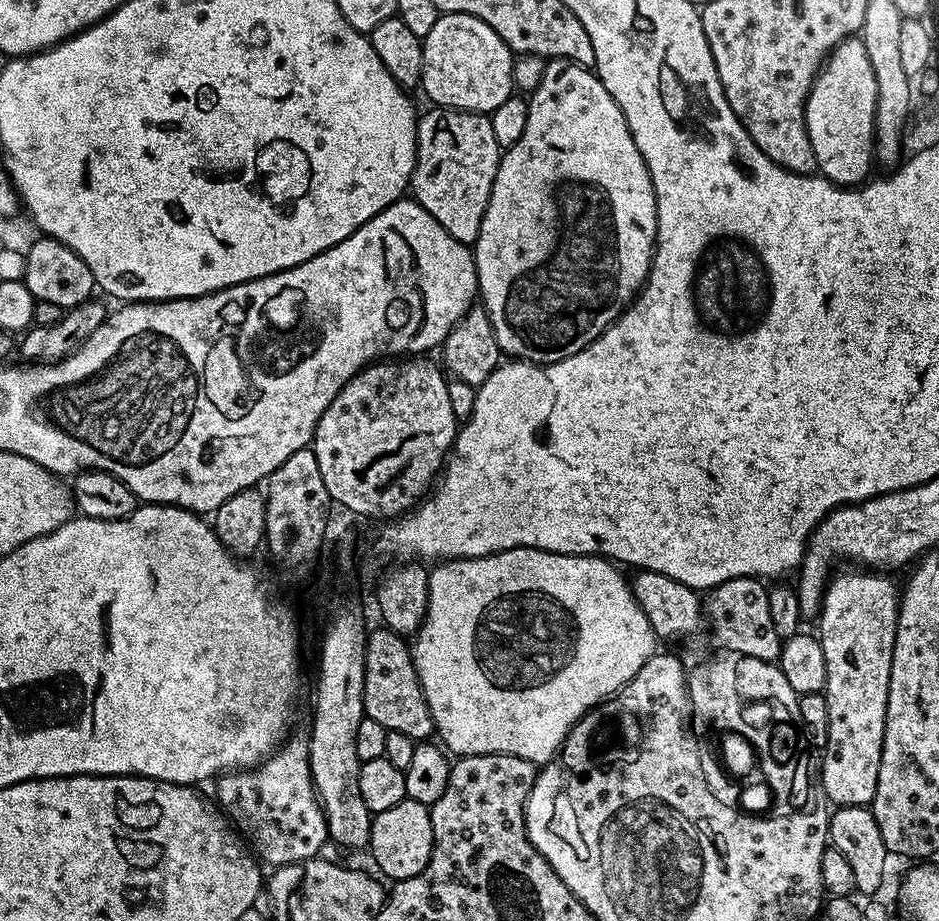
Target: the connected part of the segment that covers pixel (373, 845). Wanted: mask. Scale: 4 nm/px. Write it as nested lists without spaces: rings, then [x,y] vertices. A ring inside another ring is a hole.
[[[405,798],[398,806],[382,810],[372,816],[370,830],[370,853],[376,864],[389,876],[389,881],[414,878],[430,862],[432,853],[432,827],[430,826],[429,805]]]

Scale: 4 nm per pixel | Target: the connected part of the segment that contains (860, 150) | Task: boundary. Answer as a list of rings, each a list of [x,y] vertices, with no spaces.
[[[849,38],[841,42],[841,44],[833,48],[828,54],[827,60],[824,62],[824,67],[820,69],[820,73],[816,76],[816,81],[812,84],[810,94],[804,103],[804,121],[806,122],[806,134],[810,138],[810,146],[814,150],[814,158],[816,159],[816,167],[819,175],[826,177],[830,182],[840,184],[843,188],[857,187],[869,179],[872,166],[874,167],[874,151],[873,140],[875,138],[875,102],[878,97],[878,85],[875,82],[874,69],[870,66],[870,57],[866,54],[866,46],[860,38]]]

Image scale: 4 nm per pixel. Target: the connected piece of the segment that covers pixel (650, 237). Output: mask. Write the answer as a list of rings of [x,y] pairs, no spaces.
[[[549,59],[544,65],[542,82],[538,82],[538,86],[530,93],[526,130],[522,138],[514,142],[514,146],[503,149],[498,174],[490,190],[490,202],[482,218],[482,230],[474,245],[478,300],[490,318],[490,326],[494,326],[494,338],[498,338],[500,351],[505,357],[527,360],[530,364],[553,364],[562,358],[578,354],[578,350],[597,340],[636,299],[648,279],[648,272],[652,269],[652,251],[656,249],[654,186],[618,102],[610,98],[606,86],[602,86],[592,68],[564,66],[560,72],[560,67],[562,64],[559,59]]]

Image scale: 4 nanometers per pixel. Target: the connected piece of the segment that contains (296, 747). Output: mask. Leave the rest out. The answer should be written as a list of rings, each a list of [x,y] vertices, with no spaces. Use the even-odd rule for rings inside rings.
[[[289,735],[288,739],[272,755],[265,756],[256,767],[247,770],[233,770],[221,775],[215,781],[215,784],[217,783],[215,799],[218,801],[219,807],[234,825],[235,831],[246,841],[247,847],[265,865],[267,865],[266,863],[272,864],[271,866],[297,864],[303,860],[313,859],[319,853],[316,851],[323,844],[329,843],[324,809],[321,808],[320,800],[316,797],[316,787],[312,781],[308,745],[309,737],[307,735]]]

